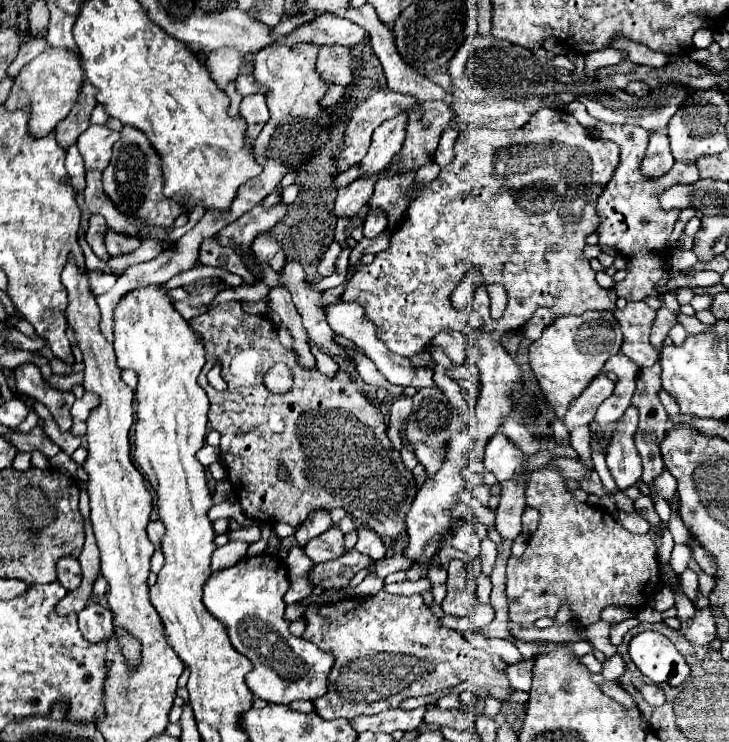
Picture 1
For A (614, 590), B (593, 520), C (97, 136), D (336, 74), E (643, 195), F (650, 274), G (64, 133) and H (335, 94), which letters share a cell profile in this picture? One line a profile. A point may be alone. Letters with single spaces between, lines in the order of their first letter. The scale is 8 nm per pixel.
A B
C
D
E F
G
H

